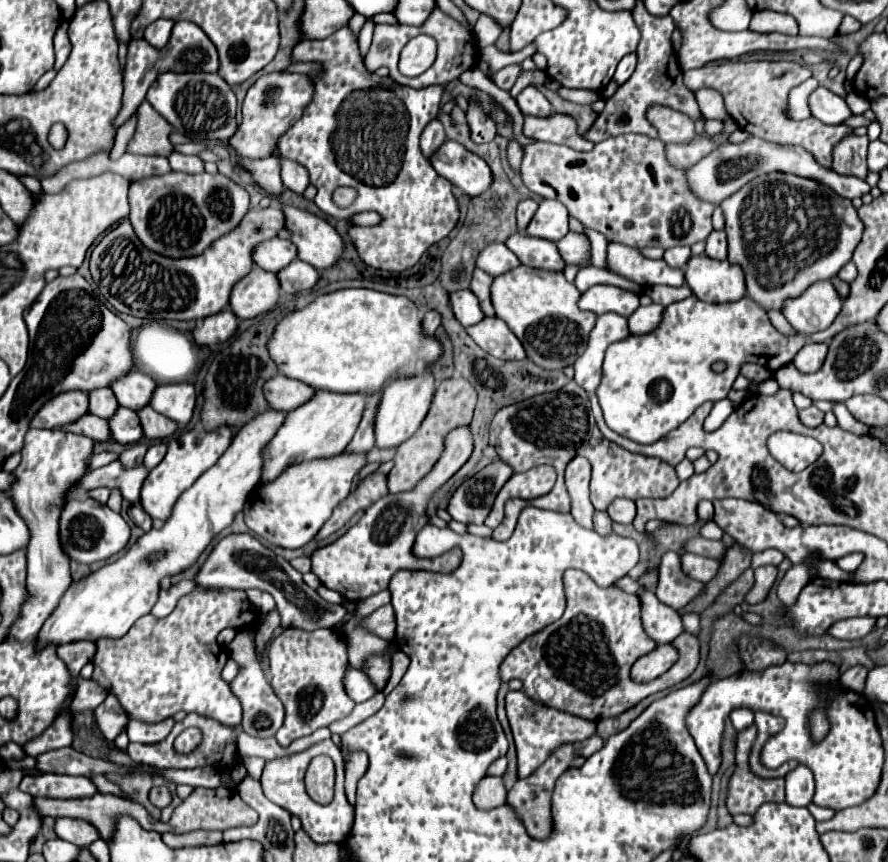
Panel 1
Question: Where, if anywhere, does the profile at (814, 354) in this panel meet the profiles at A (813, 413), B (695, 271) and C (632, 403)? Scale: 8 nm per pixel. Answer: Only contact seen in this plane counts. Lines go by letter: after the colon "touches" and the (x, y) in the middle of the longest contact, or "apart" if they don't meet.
A: apart
B: apart
C: touches (799, 350)

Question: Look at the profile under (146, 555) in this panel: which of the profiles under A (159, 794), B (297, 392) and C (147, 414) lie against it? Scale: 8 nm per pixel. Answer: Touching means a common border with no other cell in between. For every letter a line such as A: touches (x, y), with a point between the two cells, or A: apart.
A: apart
B: touches (277, 410)
C: apart

